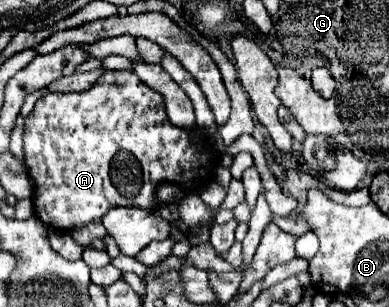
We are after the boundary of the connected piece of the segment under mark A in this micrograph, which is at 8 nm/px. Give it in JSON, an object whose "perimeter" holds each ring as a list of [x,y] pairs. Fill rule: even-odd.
{"perimeter":[[[104,70],[86,92],[46,94],[36,102],[24,126],[24,164],[34,184],[34,214],[56,230],[74,230],[100,220],[116,206],[156,210],[156,188],[160,184],[188,186],[190,190],[196,182],[202,182],[204,174],[210,176],[212,168],[220,164],[220,154],[212,150],[212,142],[210,146],[206,144],[208,140],[210,136],[202,134],[202,144],[196,144],[190,132],[186,134],[186,130],[170,124],[162,94],[148,88],[134,72]]]}

